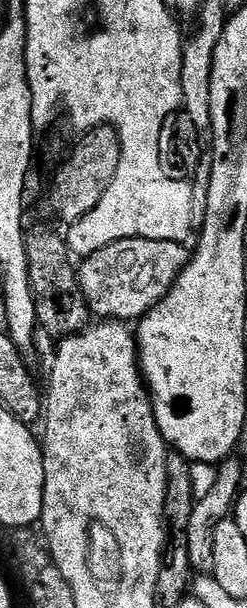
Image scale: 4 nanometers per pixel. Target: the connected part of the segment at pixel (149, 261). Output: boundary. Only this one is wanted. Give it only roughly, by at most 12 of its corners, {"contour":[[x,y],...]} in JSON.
{"contour":[[126,238],[79,261],[93,317],[139,322],[190,261],[188,244]]}

